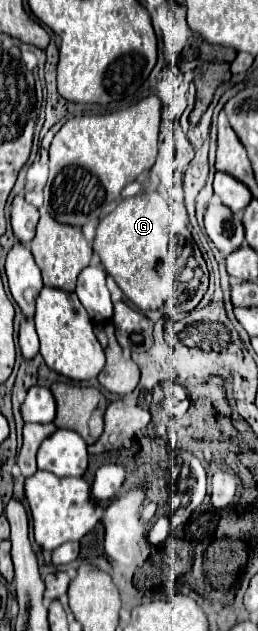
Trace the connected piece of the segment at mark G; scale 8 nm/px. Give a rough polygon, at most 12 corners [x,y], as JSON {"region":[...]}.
{"region":[[161,194],[125,198],[93,250],[139,310],[173,294],[161,276],[169,208]]}

